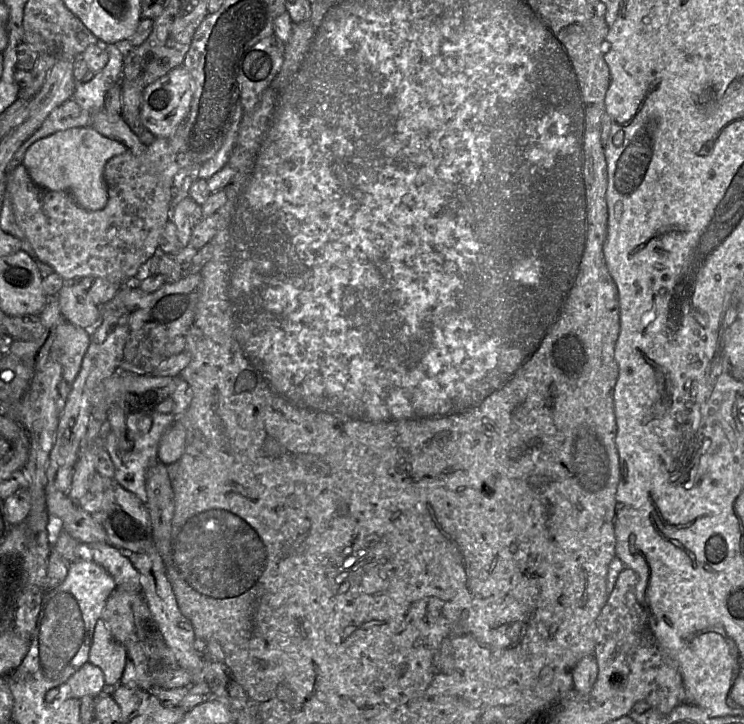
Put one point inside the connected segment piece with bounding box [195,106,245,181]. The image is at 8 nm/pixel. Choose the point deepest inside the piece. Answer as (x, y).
(211, 167)

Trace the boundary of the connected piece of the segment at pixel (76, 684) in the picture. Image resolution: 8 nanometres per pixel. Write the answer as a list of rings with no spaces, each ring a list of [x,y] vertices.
[[[88,661],[72,675],[68,685],[68,696],[81,699],[85,696],[99,696],[106,683],[103,671]]]

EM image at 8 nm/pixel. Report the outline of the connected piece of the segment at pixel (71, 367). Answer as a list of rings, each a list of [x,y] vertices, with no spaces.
[[[64,318],[55,328],[55,340],[51,347],[57,350],[57,357],[62,366],[62,378],[59,383],[59,394],[62,398],[67,399],[70,393],[89,342],[90,333],[86,328],[75,326]]]

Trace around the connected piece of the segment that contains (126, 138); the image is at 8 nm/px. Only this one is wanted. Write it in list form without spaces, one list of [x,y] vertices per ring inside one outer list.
[[[100,110],[91,117],[91,127],[102,135],[121,142],[133,155],[140,156],[147,148],[121,115]]]

